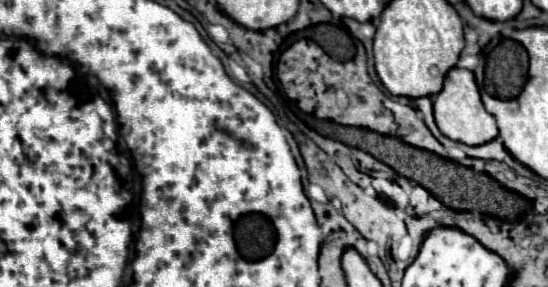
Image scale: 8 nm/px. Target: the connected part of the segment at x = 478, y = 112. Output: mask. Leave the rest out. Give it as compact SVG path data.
M452 68L446 74L444 88L440 90L440 94L434 96L434 118L444 136L448 136L450 140L468 144L468 146L486 144L486 140L494 140L498 136L496 120L494 120L494 116L490 116L486 112L486 108L480 100L480 92L478 92L474 74L470 70Z

